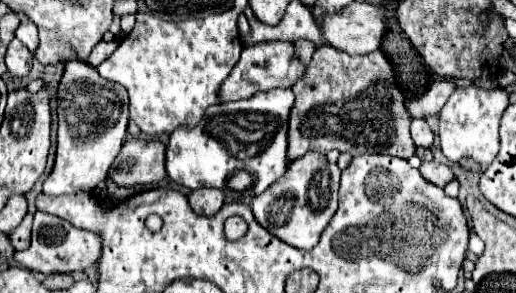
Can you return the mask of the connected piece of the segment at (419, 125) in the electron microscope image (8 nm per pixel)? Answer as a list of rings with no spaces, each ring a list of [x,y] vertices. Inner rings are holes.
[[[412,120],[410,134],[412,134],[412,140],[414,140],[416,146],[428,148],[432,144],[432,140],[434,140],[434,134],[430,132],[430,128],[428,128],[428,124],[424,120]]]

